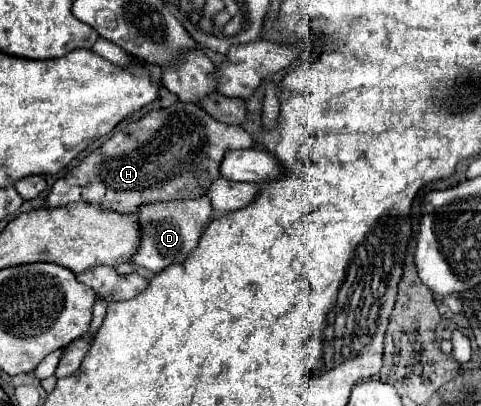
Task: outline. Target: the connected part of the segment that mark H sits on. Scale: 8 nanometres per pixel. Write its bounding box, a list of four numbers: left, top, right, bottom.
[45,101,253,213]

